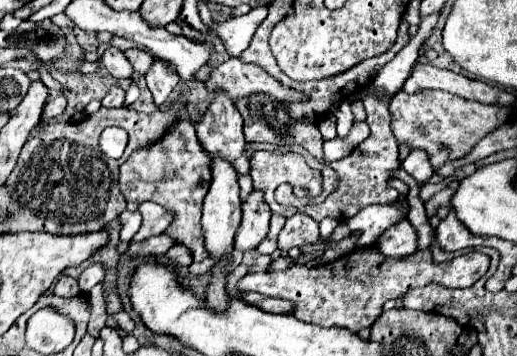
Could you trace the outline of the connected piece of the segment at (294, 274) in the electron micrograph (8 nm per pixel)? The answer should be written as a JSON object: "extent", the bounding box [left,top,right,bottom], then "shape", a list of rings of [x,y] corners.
{"extent":[238,247,490,333],"shape":[[[372,247],[352,251],[332,263],[324,263],[318,267],[288,267],[284,271],[268,271],[268,273],[248,273],[238,281],[238,291],[260,291],[270,297],[282,297],[296,303],[294,317],[300,321],[324,321],[324,327],[344,327],[350,333],[360,333],[370,327],[378,315],[382,313],[382,305],[390,299],[402,297],[406,289],[424,287],[430,283],[438,283],[444,287],[470,287],[472,283],[458,283],[458,279],[472,279],[474,283],[488,271],[490,259],[484,253],[474,253],[474,265],[470,253],[450,259],[442,265],[432,261],[430,249],[418,251],[404,259],[380,257],[380,253]]]}

